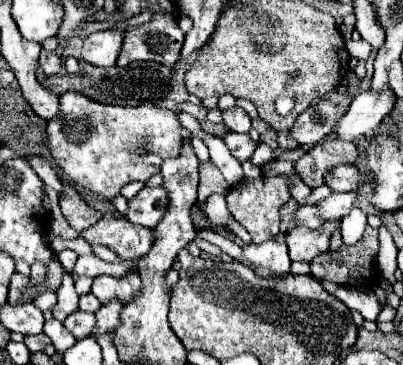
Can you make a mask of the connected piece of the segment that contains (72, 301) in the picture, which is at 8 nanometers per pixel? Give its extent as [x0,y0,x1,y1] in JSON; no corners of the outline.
[52,273,78,321]

